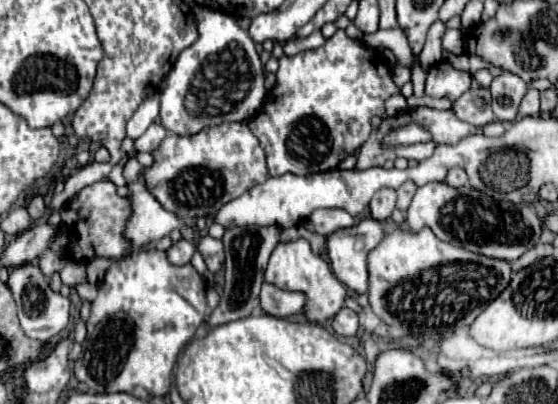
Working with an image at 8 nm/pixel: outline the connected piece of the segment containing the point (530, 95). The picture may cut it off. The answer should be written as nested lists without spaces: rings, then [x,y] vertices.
[[[529,89],[527,95],[523,97],[521,105],[519,105],[519,117],[539,117],[541,111],[539,111],[539,91],[537,89]]]

